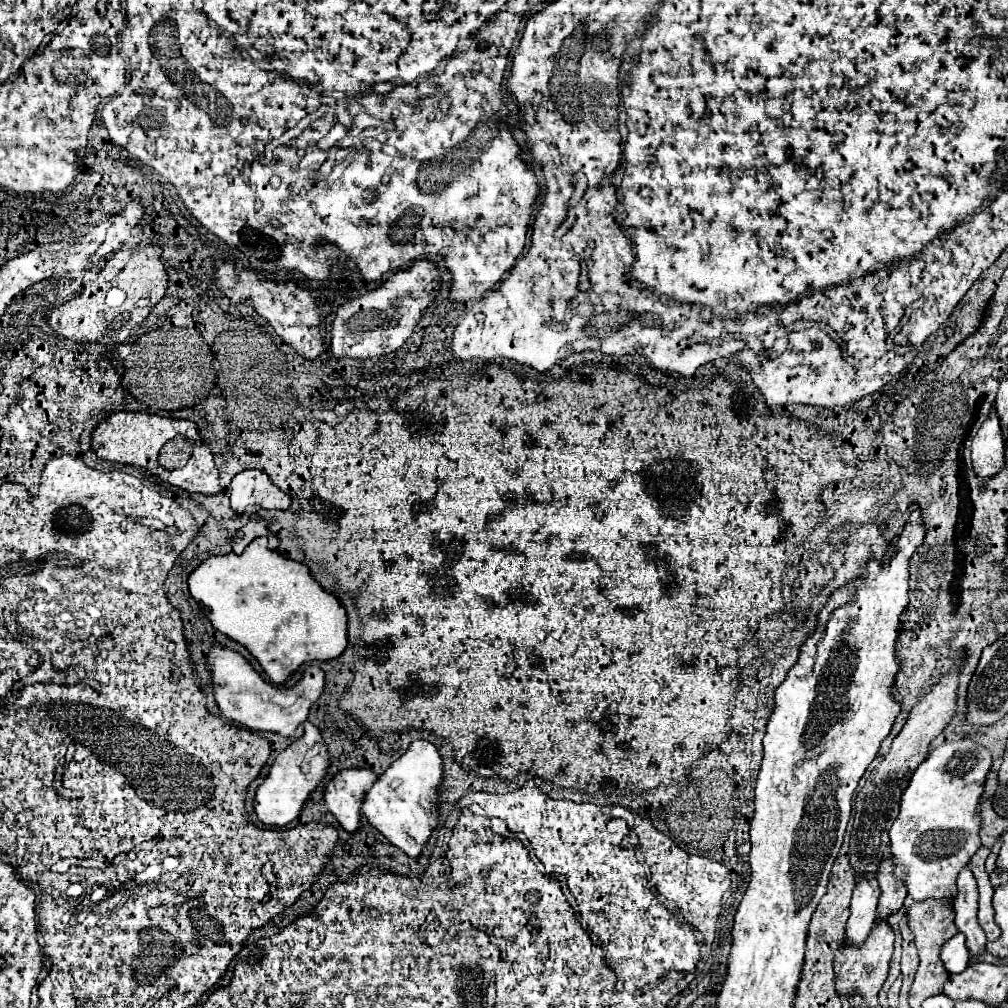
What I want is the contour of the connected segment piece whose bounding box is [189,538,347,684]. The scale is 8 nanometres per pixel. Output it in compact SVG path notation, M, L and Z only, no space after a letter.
M255 538L241 556L213 556L189 576L191 596L201 604L207 618L221 634L245 646L275 684L285 684L301 664L333 660L347 648L347 612L339 598L323 590L305 564L289 560L267 548L267 538Z

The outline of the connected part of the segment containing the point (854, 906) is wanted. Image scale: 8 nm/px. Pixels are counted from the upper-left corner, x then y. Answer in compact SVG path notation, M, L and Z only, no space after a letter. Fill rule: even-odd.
M859 878L853 890L851 900L851 916L847 920L847 940L853 946L861 946L869 936L873 922L877 918L877 900L879 900L879 884L877 878Z

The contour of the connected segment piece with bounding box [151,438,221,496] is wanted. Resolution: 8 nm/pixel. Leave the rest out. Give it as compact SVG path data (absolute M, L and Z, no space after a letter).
M201 438L195 440L193 450L191 450L191 458L183 468L165 470L163 466L159 466L155 462L155 468L151 468L151 470L155 470L153 474L163 478L165 482L179 486L187 492L197 492L197 494L207 494L207 496L221 492L219 470L215 468L211 450L201 442Z

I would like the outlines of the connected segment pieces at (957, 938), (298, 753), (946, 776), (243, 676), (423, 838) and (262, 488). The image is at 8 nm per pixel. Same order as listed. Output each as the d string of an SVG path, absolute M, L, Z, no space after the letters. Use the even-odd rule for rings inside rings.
M959 932L955 934L945 946L941 946L941 960L949 973L961 973L970 961L969 948L965 944L965 936Z
M311 722L305 724L305 734L295 740L287 750L283 750L273 766L269 776L261 782L255 794L255 812L259 820L267 826L287 826L295 818L299 818L305 802L309 800L309 794L321 784L321 780L327 776L327 770L331 766L327 744L321 738L321 732Z
M963 738L931 750L927 760L915 770L901 796L901 812L889 832L891 854L897 866L895 874L905 882L915 902L945 898L953 904L959 870L981 848L979 802L991 764L991 752L985 746Z
M213 646L209 654L209 666L213 670L215 700L229 720L235 720L257 732L275 732L287 738L299 738L303 734L307 714L315 706L325 688L325 672L319 666L311 664L307 666L303 678L291 688L295 700L291 700L291 704L277 704L277 692L281 688L271 682L265 682L241 654L221 646Z
M415 740L407 752L387 768L365 796L363 812L393 846L417 860L439 824L439 786L443 782L443 760L427 740Z
M245 470L231 480L231 508L243 514L247 506L261 506L267 510L287 510L291 496L279 490L265 472Z

